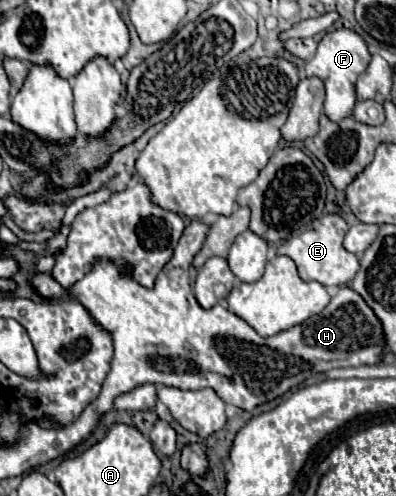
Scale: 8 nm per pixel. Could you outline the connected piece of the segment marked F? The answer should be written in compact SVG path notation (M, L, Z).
M330 30L318 44L316 56L306 64L306 76L316 76L326 86L326 100L324 100L324 114L332 122L340 122L342 118L352 116L356 106L356 90L354 84L358 76L370 64L370 52L366 42L352 30Z

